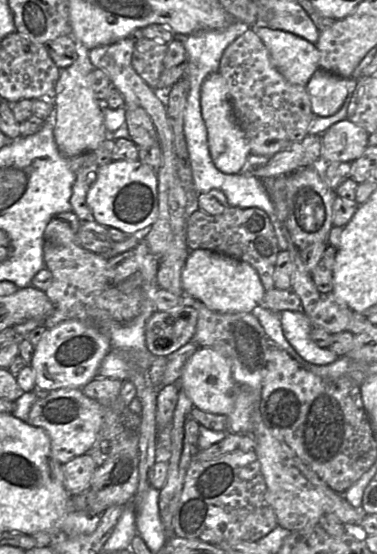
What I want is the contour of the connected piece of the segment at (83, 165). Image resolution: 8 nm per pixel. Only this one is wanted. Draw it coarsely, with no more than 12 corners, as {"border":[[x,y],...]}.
{"border":[[92,151],[70,159],[76,175],[70,203],[82,222],[93,219],[87,193],[99,167]]}

